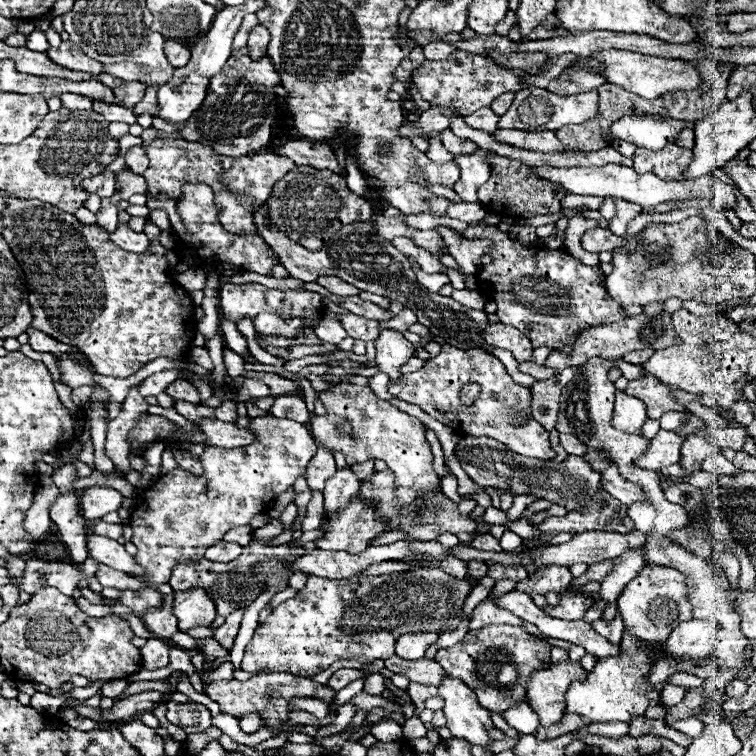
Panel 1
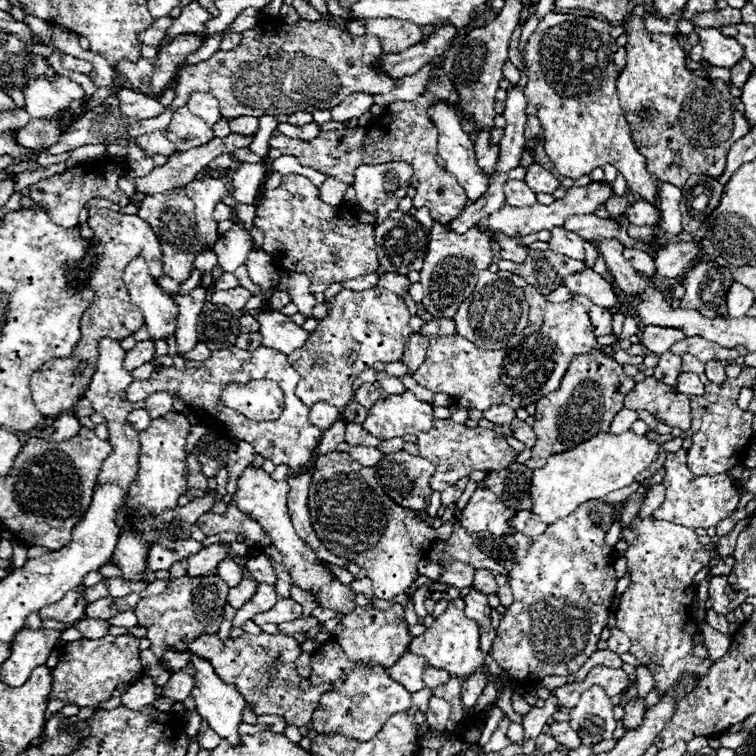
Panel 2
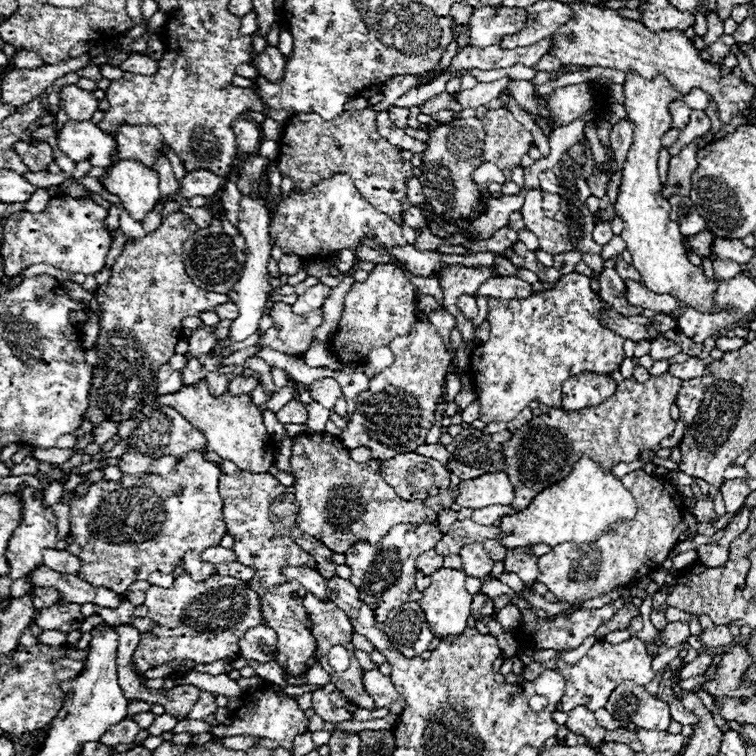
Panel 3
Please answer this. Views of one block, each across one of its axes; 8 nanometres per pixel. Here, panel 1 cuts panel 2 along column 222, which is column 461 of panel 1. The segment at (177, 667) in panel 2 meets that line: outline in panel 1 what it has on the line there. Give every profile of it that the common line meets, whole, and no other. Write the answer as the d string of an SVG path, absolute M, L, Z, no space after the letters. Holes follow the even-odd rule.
M444 676L438 696L444 698L444 714L448 728L456 738L466 740L470 746L486 746L492 742L488 732L494 728L490 712L482 708L476 700L476 694L462 682L450 676Z

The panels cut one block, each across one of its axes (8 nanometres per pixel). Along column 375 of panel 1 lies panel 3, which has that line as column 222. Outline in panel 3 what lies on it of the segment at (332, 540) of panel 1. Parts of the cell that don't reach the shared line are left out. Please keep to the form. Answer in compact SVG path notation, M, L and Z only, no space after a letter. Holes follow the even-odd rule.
M190 450L170 474L124 474L118 482L100 480L90 486L84 498L70 498L70 536L80 544L80 578L92 586L110 588L118 594L126 592L134 580L146 580L152 572L160 570L172 574L182 562L184 552L194 550L202 554L208 546L218 546L226 536L226 522L222 514L222 498L218 494L220 468L204 460L206 450Z

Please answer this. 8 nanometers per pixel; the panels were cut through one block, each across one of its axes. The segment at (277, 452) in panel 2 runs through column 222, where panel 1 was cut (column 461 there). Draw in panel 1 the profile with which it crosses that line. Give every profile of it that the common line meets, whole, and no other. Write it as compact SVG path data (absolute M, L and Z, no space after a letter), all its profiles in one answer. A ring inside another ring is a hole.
M446 344L442 346L440 354L426 360L426 364L418 372L406 374L400 382L390 382L388 392L404 402L418 404L434 420L462 434L494 438L528 458L552 460L556 456L548 442L548 432L532 418L530 390L512 382L504 364L496 356L490 356L480 348L460 350ZM466 382L478 382L482 386L480 398L472 406L462 406L458 400L458 390Z

